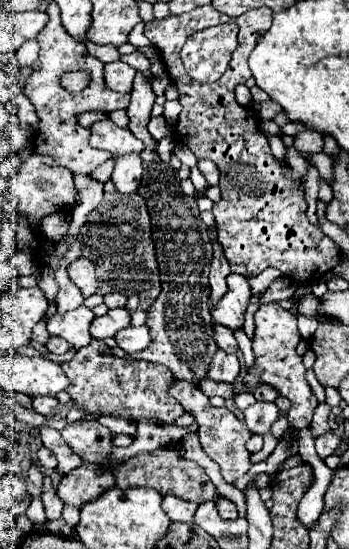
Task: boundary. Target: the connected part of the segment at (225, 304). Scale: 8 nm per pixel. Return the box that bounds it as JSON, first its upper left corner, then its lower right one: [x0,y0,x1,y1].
[211,274,251,330]

